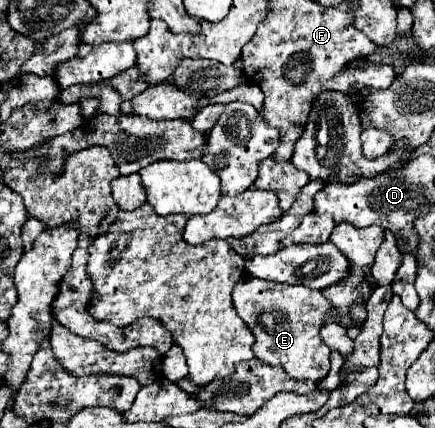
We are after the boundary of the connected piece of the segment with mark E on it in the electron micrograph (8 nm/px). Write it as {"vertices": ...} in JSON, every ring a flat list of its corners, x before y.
{"vertices":[[245,277,233,287,233,305,255,335,253,351,257,359,269,365,281,365,299,381,319,383,327,377,329,347,321,341,319,327,331,305,323,299,321,289,309,289,303,285,283,287,279,283]]}

